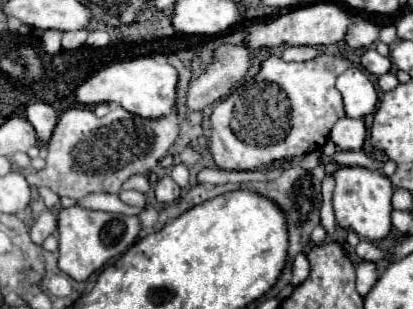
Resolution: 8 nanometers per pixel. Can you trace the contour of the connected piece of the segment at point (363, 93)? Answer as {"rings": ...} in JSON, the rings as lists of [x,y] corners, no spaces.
{"rings":[[[350,67],[344,73],[340,73],[336,79],[336,89],[342,93],[346,117],[362,119],[364,115],[376,109],[376,89],[362,69]]]}

